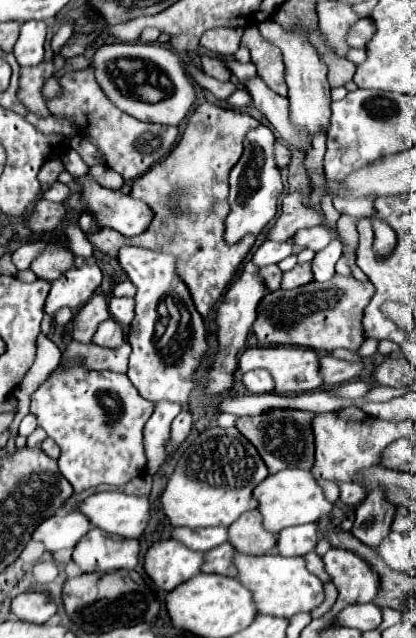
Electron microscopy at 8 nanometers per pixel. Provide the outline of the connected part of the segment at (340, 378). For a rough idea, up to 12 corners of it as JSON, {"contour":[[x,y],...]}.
{"contour":[[321,356],[325,384],[345,384],[365,370],[363,362]]}

